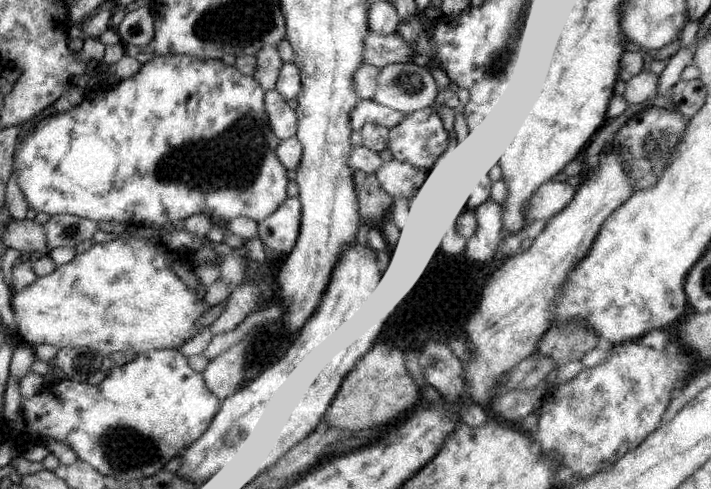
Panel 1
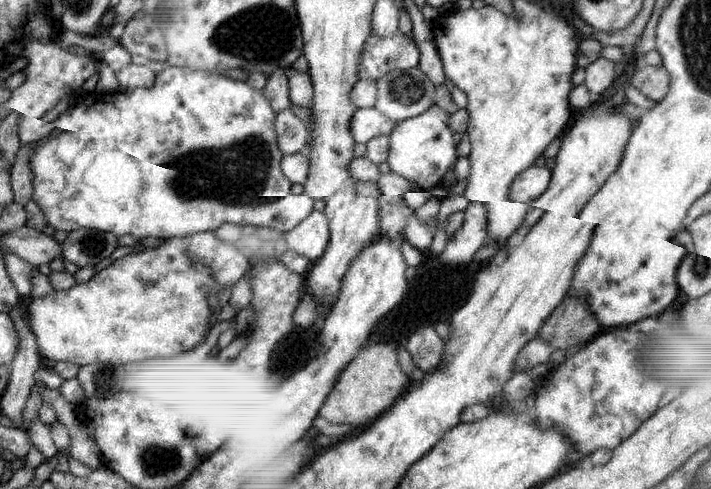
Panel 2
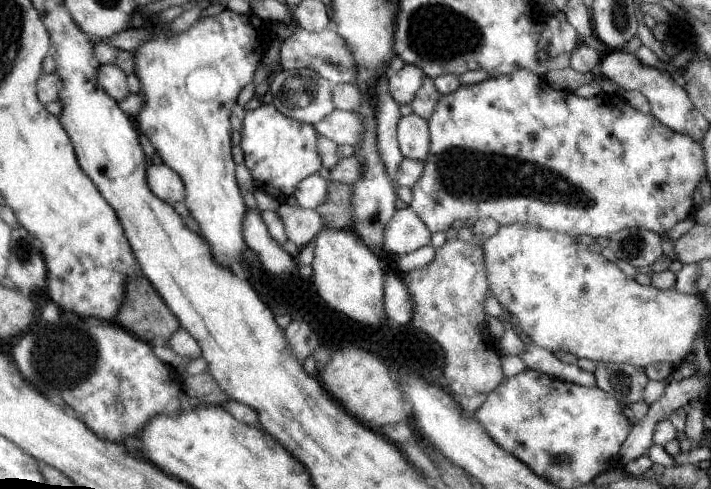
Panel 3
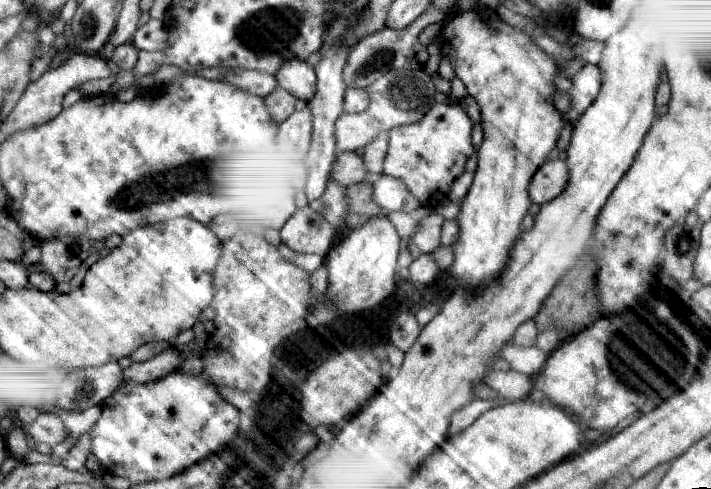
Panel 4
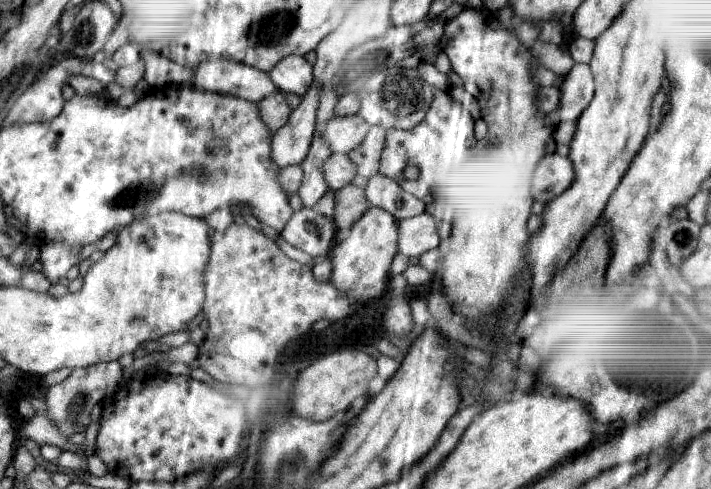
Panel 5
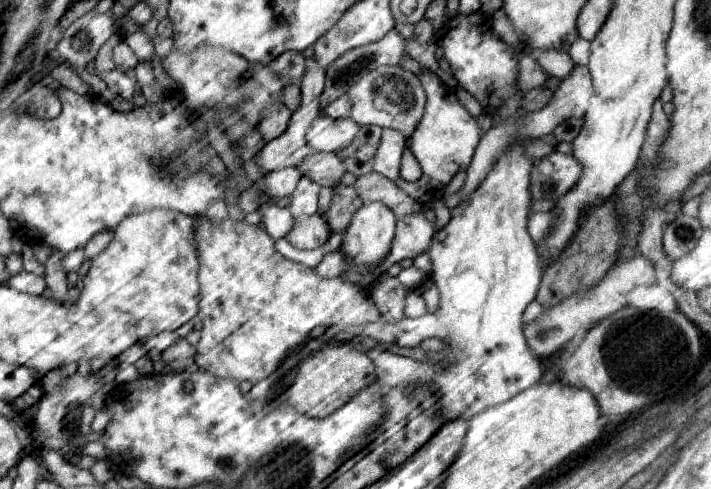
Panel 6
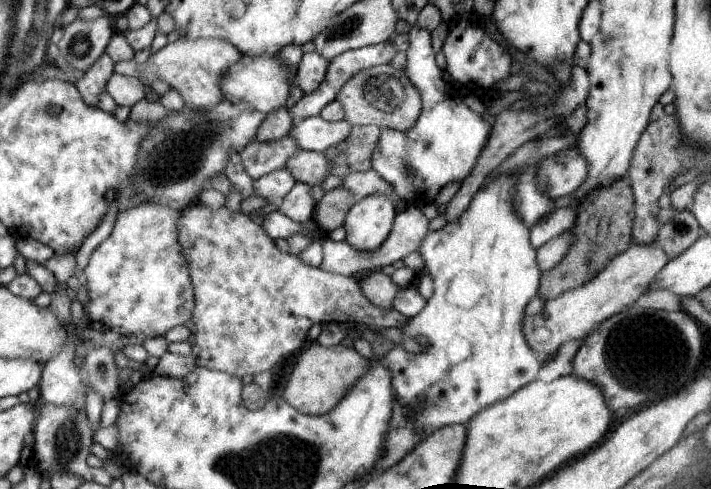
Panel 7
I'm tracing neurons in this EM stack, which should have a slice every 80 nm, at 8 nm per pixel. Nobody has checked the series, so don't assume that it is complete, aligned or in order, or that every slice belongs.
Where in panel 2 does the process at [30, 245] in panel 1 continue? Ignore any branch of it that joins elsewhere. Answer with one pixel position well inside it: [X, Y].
[30, 243]

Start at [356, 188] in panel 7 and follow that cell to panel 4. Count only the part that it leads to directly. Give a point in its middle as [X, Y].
[391, 193]

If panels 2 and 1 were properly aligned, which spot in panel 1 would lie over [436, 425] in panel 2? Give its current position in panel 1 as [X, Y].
[443, 435]

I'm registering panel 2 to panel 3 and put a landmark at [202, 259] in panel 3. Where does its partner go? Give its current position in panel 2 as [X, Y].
[519, 261]

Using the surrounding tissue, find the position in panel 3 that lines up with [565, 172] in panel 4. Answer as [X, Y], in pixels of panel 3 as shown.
[145, 172]

